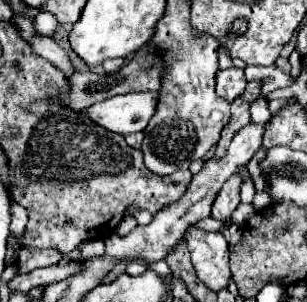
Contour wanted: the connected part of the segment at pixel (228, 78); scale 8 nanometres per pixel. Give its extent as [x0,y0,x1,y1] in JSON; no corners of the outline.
[215,66,247,102]

